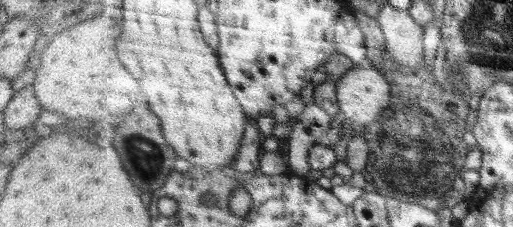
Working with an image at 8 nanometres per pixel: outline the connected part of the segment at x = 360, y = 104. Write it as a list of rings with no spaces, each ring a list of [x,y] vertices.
[[[357,66],[338,83],[338,95],[347,121],[364,127],[378,121],[391,105],[393,87],[391,80],[378,69]]]

